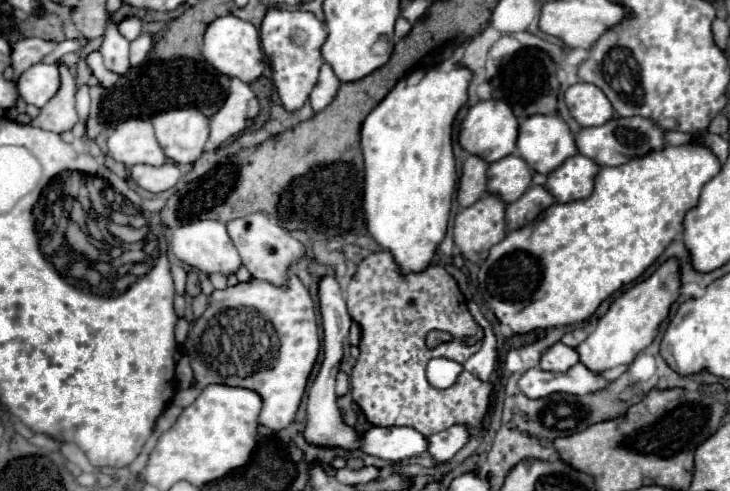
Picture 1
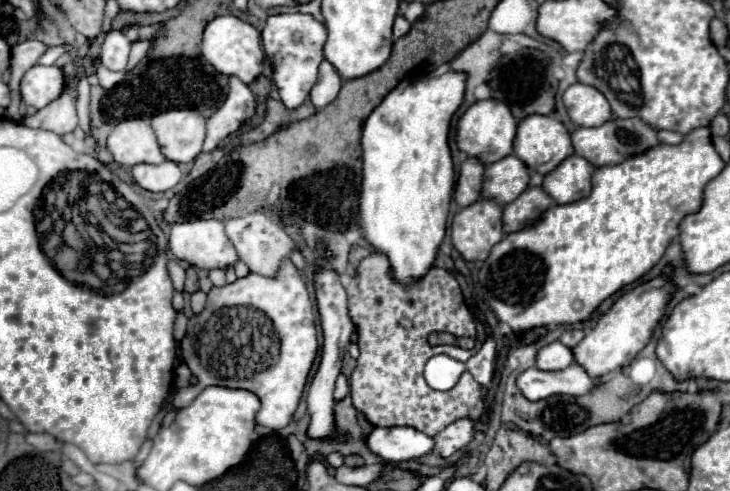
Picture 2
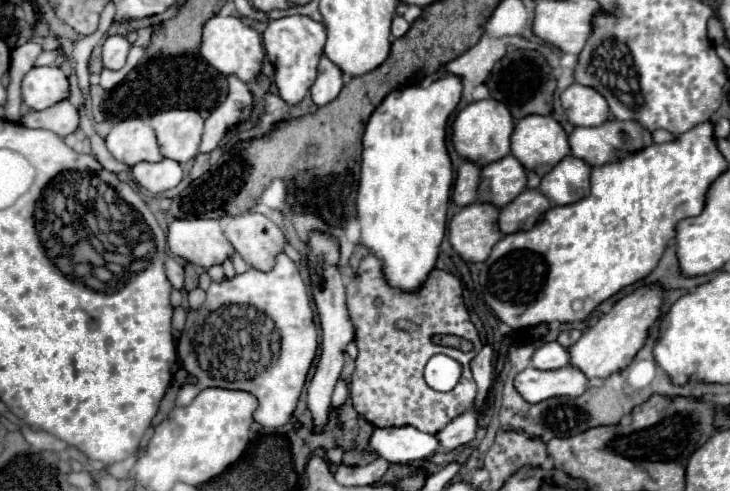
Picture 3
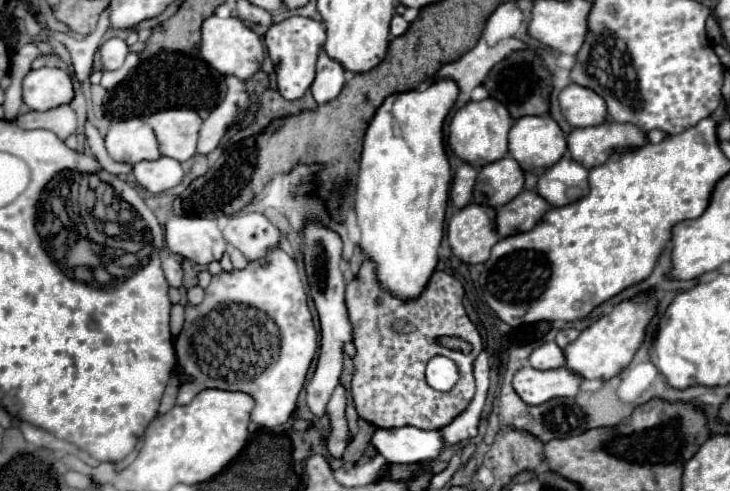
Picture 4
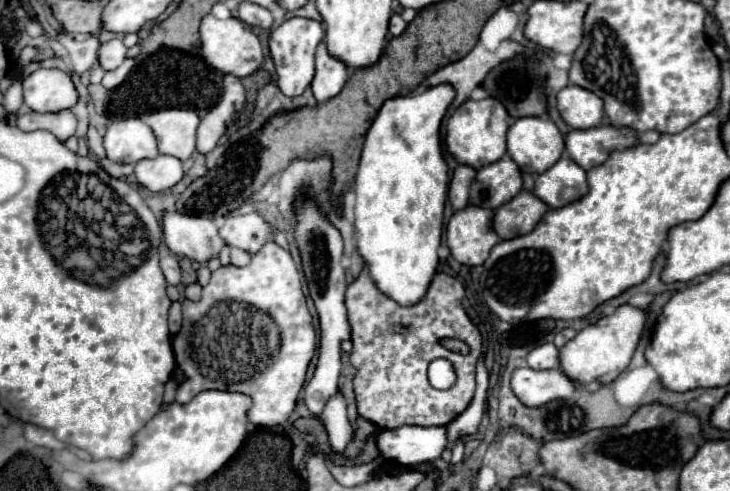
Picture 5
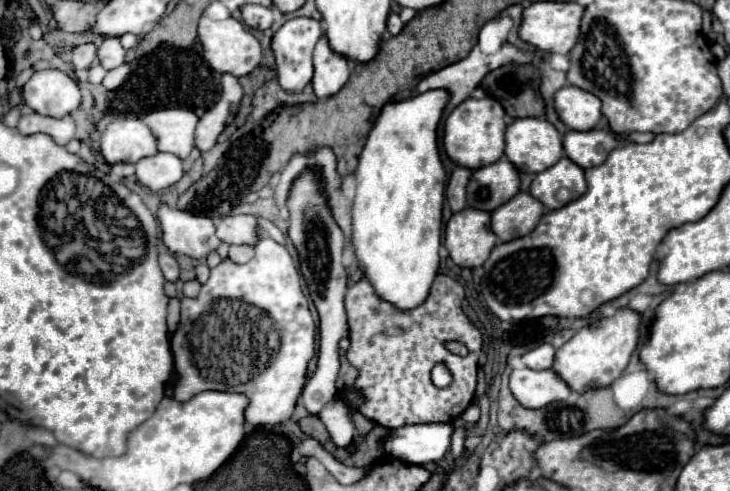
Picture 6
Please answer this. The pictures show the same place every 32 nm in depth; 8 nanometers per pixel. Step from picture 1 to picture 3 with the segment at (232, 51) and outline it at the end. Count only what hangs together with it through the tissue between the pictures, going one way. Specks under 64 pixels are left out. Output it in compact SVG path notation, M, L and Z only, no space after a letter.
M224 6L219 13L212 16L206 24L204 24L204 34L202 34L202 48L200 54L204 56L204 60L210 66L214 66L220 74L224 76L238 76L242 82L250 82L262 68L262 60L264 60L264 48L262 48L262 38L260 34L246 26L240 18L236 16L224 17Z

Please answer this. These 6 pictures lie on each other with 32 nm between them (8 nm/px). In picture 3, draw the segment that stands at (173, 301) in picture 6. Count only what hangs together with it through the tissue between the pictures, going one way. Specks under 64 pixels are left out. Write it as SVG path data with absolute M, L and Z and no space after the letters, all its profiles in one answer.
M182 306L174 308L174 316L172 316L172 330L174 330L174 338L180 336L180 332L184 330L184 320L186 320L186 310Z

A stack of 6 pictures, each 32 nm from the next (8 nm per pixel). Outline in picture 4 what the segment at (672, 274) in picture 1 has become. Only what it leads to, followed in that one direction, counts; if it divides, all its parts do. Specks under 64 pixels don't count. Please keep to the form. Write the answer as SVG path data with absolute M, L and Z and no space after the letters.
M650 294L646 302L634 302L634 300L620 302L612 310L612 314L602 316L598 322L584 328L580 332L580 336L562 350L564 368L576 376L580 374L580 378L584 378L584 380L592 380L592 378L610 380L610 378L618 376L624 368L628 368L636 350L640 348L640 344L644 340L644 330L654 316L654 308L656 308L654 294Z

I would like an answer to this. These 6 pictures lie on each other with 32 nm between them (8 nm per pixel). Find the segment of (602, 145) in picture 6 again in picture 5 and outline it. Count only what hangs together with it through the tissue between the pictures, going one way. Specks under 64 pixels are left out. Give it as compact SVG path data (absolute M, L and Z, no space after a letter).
M612 126L570 130L564 138L566 152L584 170L600 166L610 156L610 152L628 148L628 146L636 146L636 144L638 144L638 140L636 140L634 130L612 128Z

